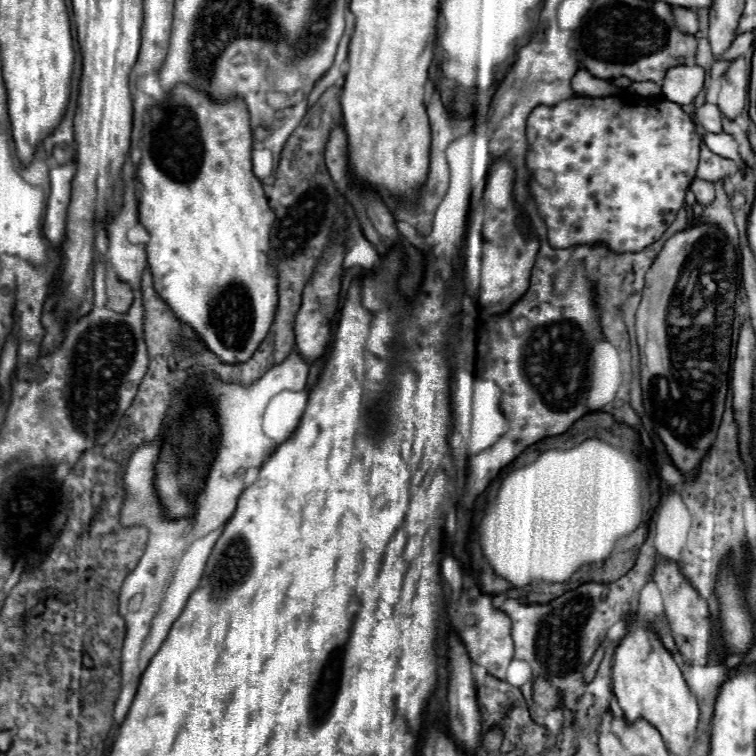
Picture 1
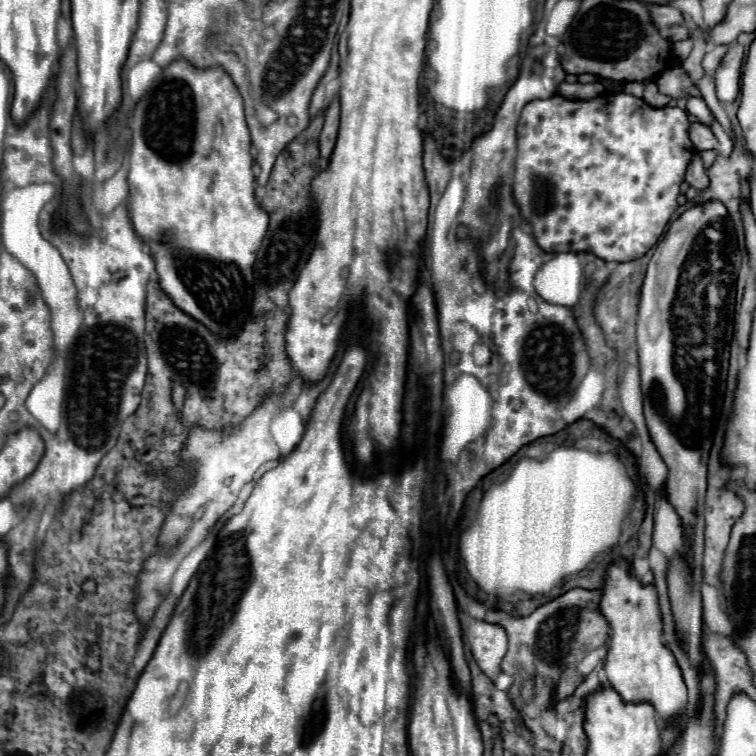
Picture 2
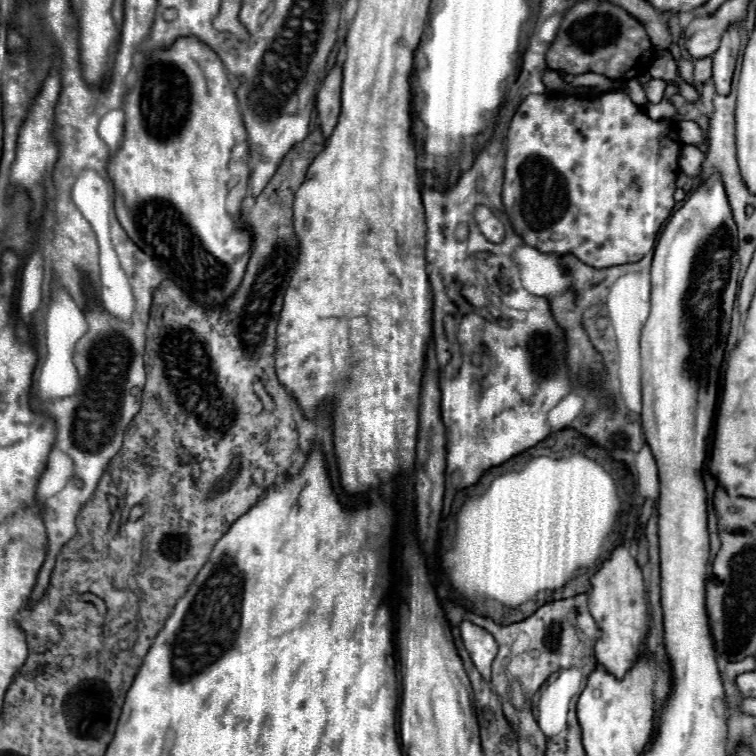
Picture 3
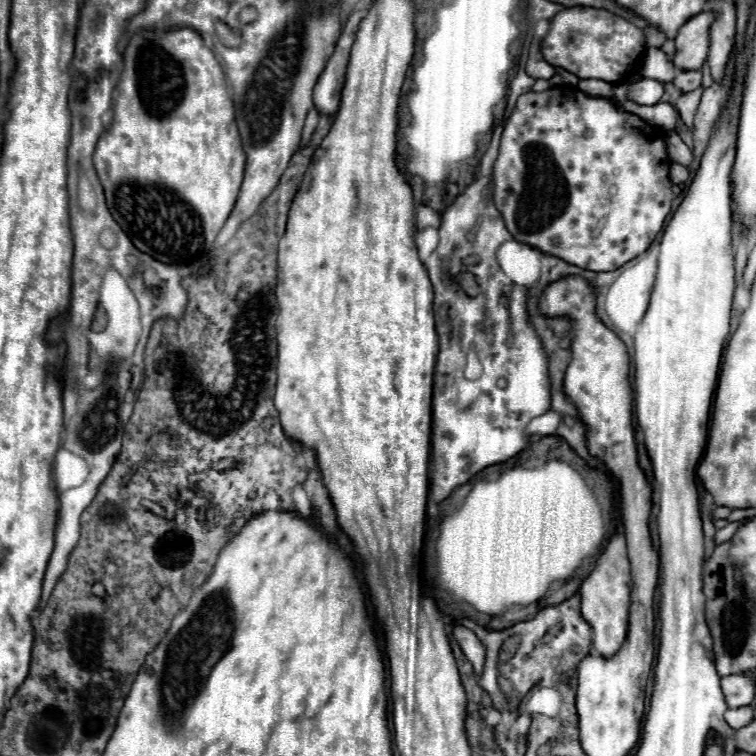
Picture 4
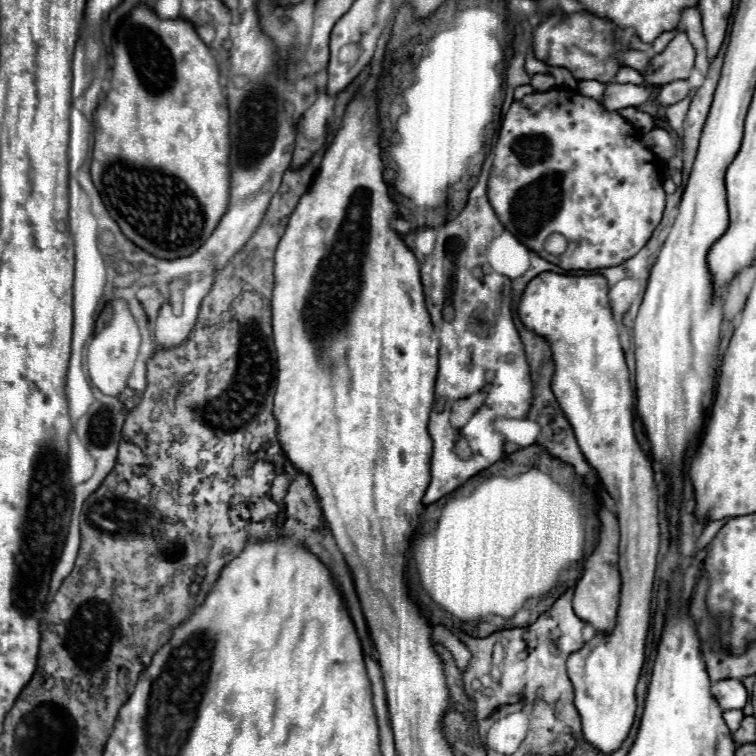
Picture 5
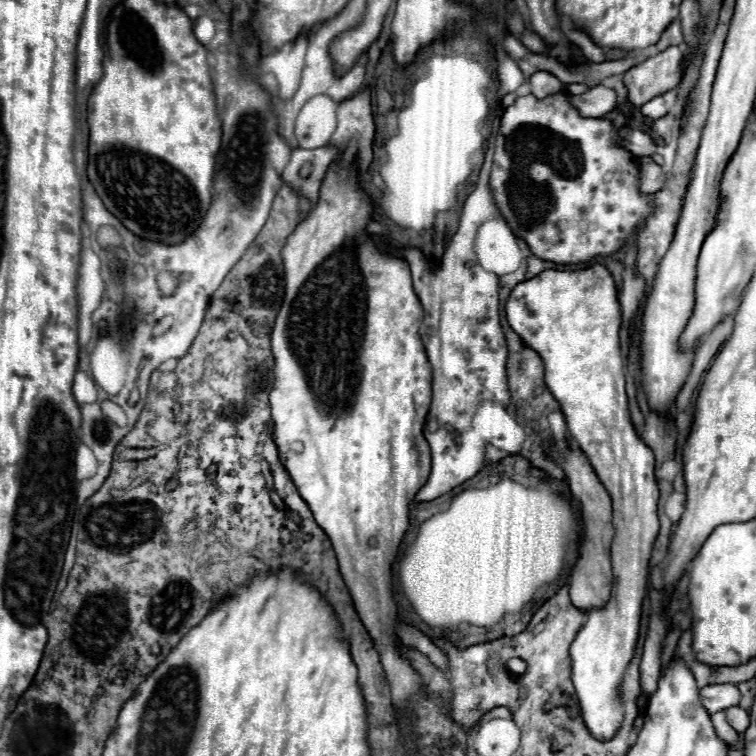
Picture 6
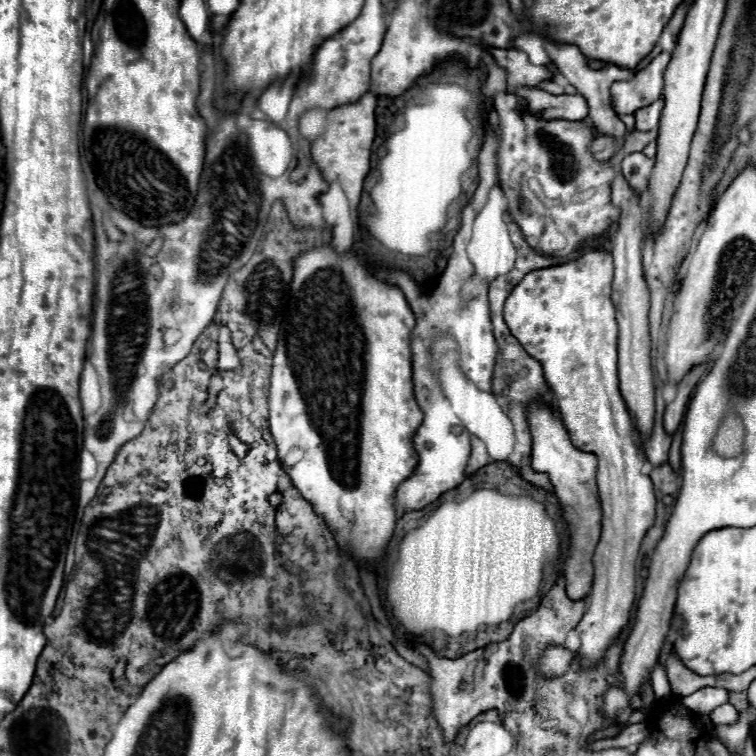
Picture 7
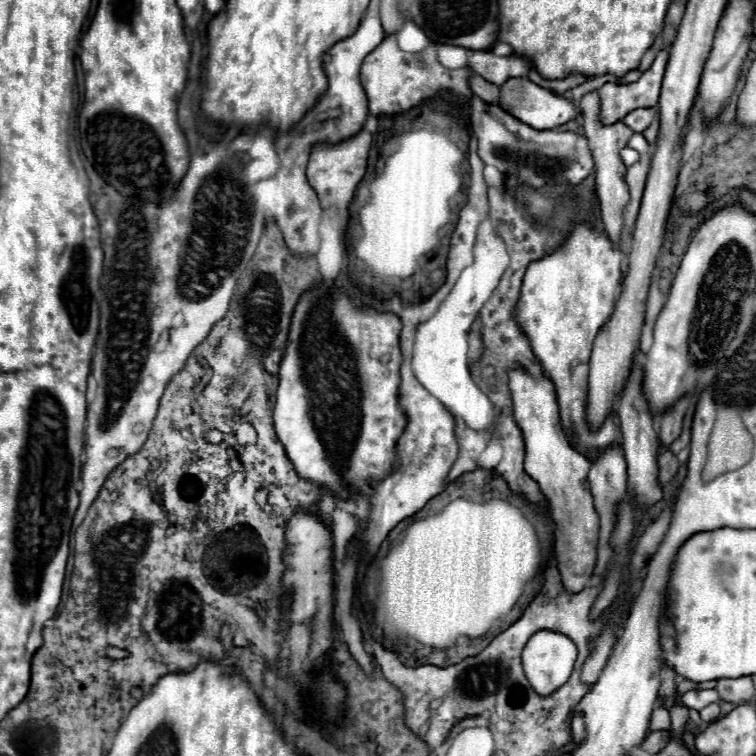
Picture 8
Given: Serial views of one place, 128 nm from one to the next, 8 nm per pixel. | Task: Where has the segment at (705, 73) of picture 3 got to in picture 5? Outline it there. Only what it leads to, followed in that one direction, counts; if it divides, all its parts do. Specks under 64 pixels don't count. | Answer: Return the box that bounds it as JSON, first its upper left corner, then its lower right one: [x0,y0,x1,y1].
[654,80,690,106]

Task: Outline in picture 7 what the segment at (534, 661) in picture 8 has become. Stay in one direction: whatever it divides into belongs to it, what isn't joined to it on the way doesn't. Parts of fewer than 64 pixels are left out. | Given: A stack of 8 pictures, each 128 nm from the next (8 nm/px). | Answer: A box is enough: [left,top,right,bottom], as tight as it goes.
[540,646,574,678]

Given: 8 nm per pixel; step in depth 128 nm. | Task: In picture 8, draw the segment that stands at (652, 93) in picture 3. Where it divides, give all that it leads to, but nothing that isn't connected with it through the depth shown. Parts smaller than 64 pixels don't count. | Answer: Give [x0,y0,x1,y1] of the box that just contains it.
[498,78,580,130]

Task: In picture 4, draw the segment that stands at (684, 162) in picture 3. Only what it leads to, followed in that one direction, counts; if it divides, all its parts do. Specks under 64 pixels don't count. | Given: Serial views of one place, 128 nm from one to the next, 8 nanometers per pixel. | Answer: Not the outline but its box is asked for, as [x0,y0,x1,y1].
[664,130,692,166]

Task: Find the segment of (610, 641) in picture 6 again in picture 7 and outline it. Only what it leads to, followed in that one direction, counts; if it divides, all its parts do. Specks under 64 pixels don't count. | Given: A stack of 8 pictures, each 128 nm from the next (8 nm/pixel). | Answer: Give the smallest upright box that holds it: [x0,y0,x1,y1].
[504,250,656,666]

